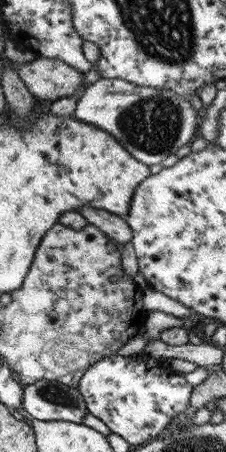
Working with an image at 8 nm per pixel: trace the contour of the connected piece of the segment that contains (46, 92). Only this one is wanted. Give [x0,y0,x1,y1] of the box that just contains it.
[16,57,83,102]

